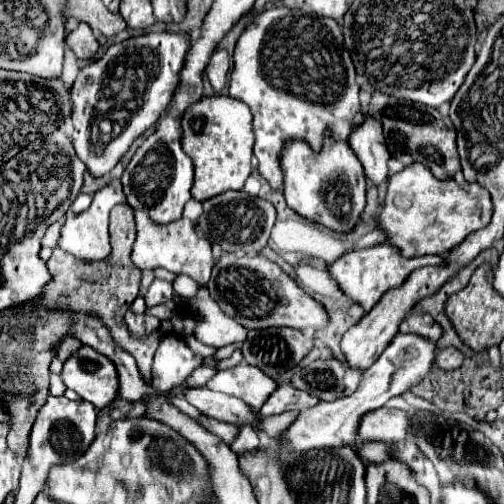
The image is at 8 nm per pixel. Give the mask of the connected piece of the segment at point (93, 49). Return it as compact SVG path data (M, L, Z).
M84 22L78 24L78 28L66 36L66 44L76 54L78 60L92 60L98 52L98 40L90 26Z

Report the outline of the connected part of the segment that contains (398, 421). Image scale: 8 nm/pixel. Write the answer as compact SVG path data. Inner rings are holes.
M382 406L380 410L372 410L372 414L364 414L360 418L358 438L362 440L378 440L378 442L404 442L410 432L410 418L404 410Z

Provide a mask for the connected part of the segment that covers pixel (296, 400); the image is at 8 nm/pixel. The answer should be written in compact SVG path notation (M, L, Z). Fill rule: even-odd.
M280 384L272 392L272 396L264 402L260 414L262 416L272 416L272 414L288 412L288 410L304 410L304 408L310 408L318 402L320 402L320 398L316 398L308 392L296 390L292 384Z

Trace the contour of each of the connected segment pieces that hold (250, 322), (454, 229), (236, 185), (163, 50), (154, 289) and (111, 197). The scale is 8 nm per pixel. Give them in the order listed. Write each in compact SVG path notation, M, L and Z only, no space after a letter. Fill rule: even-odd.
M224 254L220 260L216 260L206 288L218 302L222 312L240 322L248 330L290 326L296 330L312 332L328 324L326 310L314 298L310 298L278 264L270 262L262 254L256 256Z
M412 164L390 176L386 204L382 206L380 224L388 234L388 242L400 246L402 256L446 256L464 238L490 222L490 194L480 184L458 184L456 180L432 178L426 166Z
M208 96L202 98L196 106L190 106L182 118L182 146L186 154L194 162L194 186L192 186L192 198L198 202L204 202L208 198L214 198L218 194L224 194L228 190L242 190L246 178L252 172L252 146L254 146L254 134L252 134L252 114L248 106L240 100L232 100L230 96Z
M150 32L144 36L128 38L120 44L114 44L106 50L106 54L100 60L94 60L92 64L84 66L74 80L74 86L70 90L72 98L72 124L74 134L72 142L78 152L78 158L88 166L90 174L104 176L108 170L112 170L120 158L126 154L130 144L144 134L150 126L156 124L160 114L168 108L172 94L178 86L178 74L184 66L184 56L190 48L192 40L186 34L168 34L168 32Z
M154 280L148 288L148 292L144 294L144 300L146 300L146 306L152 308L156 304L162 304L166 300L172 300L174 296L174 290L172 290L172 284L170 282L164 282L164 280Z
M114 178L110 184L106 184L104 188L100 188L94 194L94 202L88 210L68 216L64 226L62 226L62 234L60 234L60 242L58 246L70 254L74 254L80 260L102 260L110 254L110 236L108 236L108 214L116 204L126 204L126 196L122 192L122 184L118 178Z

